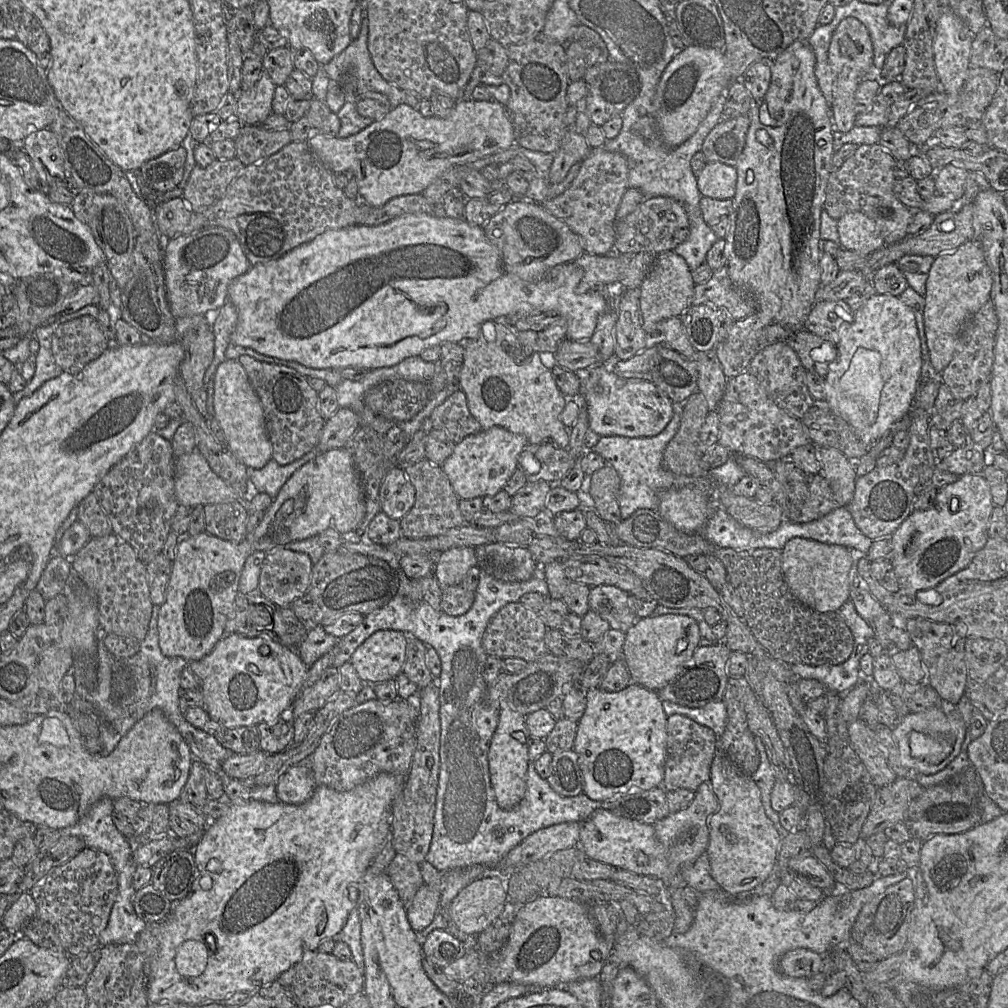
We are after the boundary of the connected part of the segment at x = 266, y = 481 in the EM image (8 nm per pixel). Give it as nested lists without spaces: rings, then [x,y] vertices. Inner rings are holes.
[[[317,449],[306,453],[301,458],[287,465],[280,465],[274,459],[260,468],[247,467],[247,476],[253,491],[268,494],[273,500],[277,497],[282,486],[303,465],[317,457],[321,452]]]

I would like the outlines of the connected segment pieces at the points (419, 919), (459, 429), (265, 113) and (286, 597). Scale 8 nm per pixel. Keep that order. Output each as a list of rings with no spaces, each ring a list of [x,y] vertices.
[[[422,885],[406,909],[408,921],[415,932],[429,926],[439,911],[440,892]]]
[[[461,389],[448,396],[429,418],[433,427],[444,430],[455,444],[482,430],[478,420],[470,413],[467,397]]]
[[[262,72],[255,86],[237,95],[235,117],[243,125],[261,124],[272,113],[276,85],[267,72]]]
[[[284,547],[266,552],[258,591],[278,607],[289,607],[308,590],[313,564],[310,557]]]

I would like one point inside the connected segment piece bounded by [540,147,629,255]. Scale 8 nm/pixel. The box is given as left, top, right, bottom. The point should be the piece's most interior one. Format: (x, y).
(589, 206)

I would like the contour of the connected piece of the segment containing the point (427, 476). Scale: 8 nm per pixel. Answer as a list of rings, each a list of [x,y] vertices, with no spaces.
[[[424,458],[416,463],[401,467],[415,488],[414,505],[399,520],[402,537],[409,539],[435,537],[451,528],[468,524],[459,510],[458,502],[460,499],[453,491],[449,479],[440,466]]]

